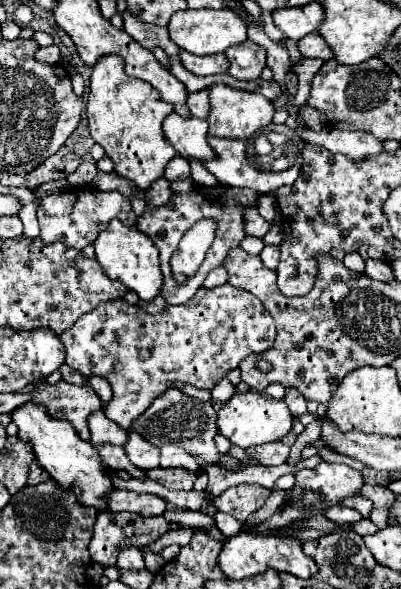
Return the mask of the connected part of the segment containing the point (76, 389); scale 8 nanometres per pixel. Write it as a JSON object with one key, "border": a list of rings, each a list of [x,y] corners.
{"border":[[[64,380],[54,386],[38,386],[32,402],[42,402],[48,410],[54,410],[58,420],[70,420],[82,440],[90,440],[88,416],[102,406],[92,386],[74,386]]]}

